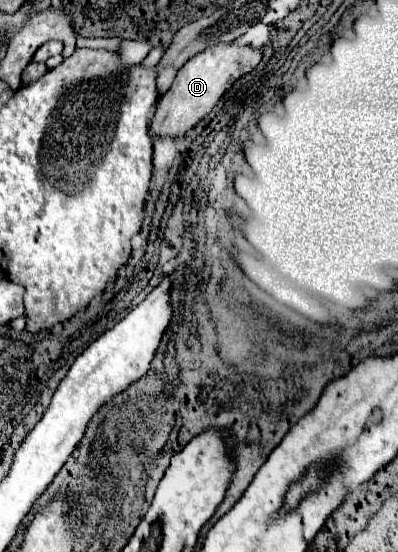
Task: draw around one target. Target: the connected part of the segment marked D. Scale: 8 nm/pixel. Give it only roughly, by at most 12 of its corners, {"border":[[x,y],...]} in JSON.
{"border":[[216,44],[178,70],[150,130],[184,136],[260,50]]}

